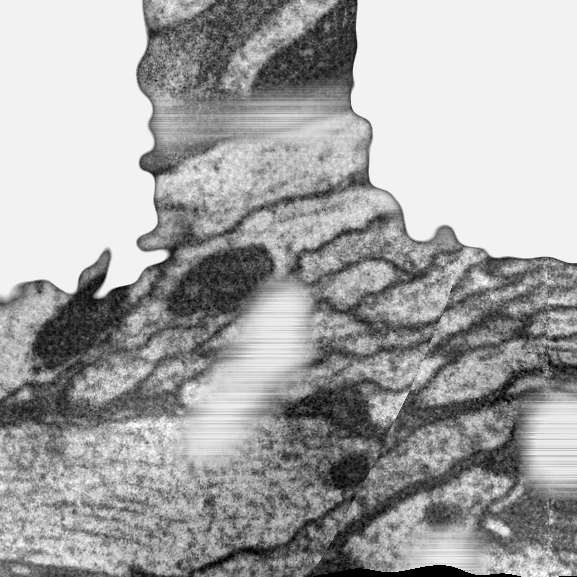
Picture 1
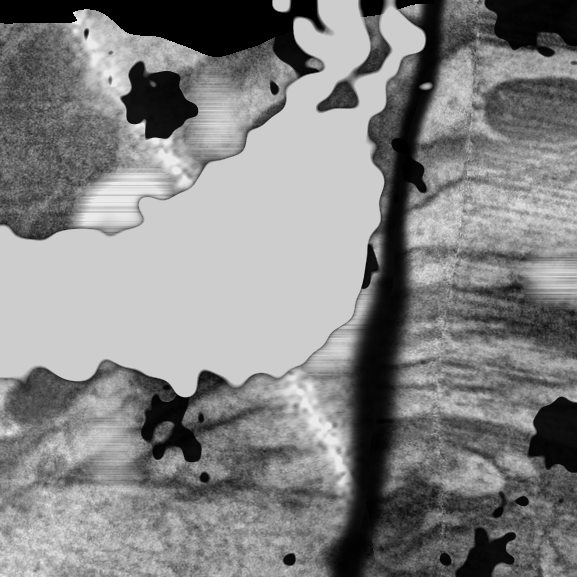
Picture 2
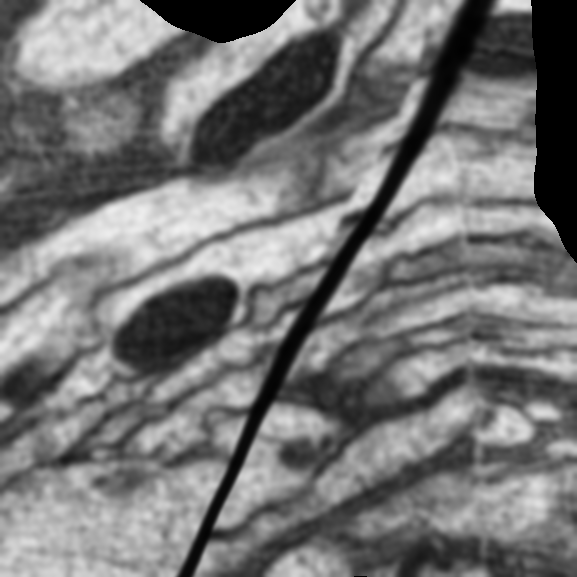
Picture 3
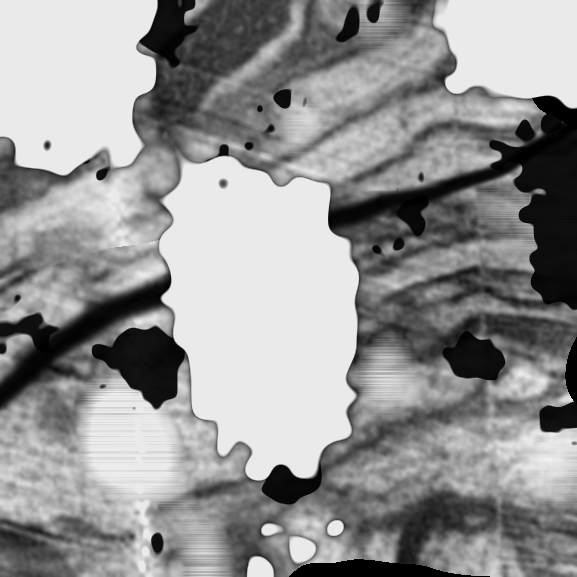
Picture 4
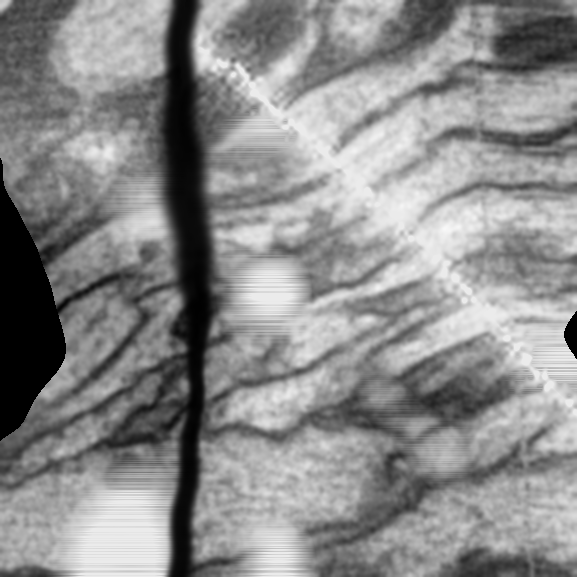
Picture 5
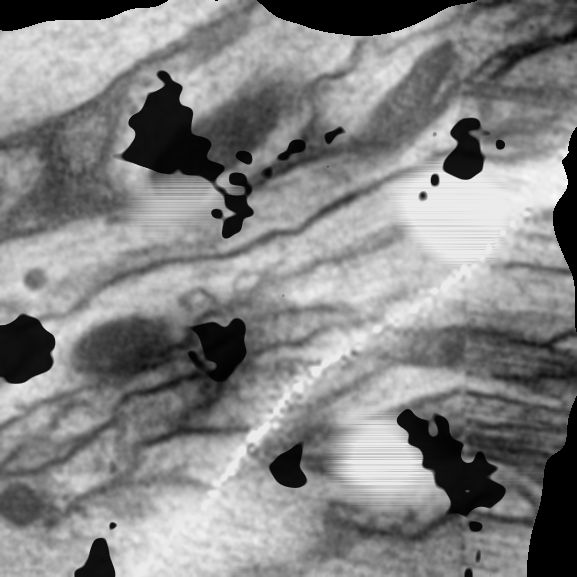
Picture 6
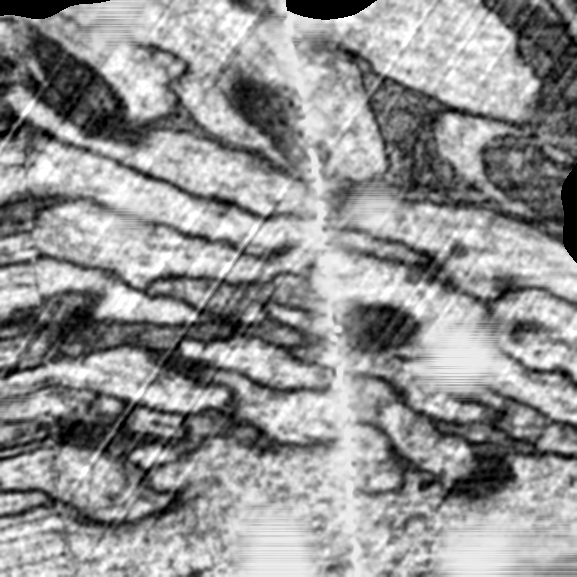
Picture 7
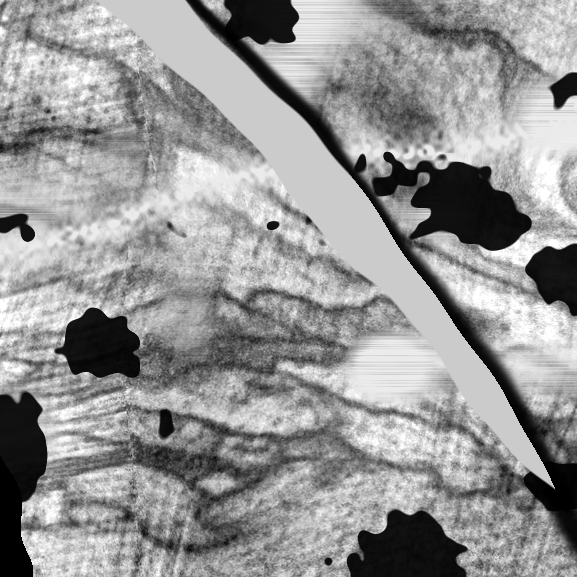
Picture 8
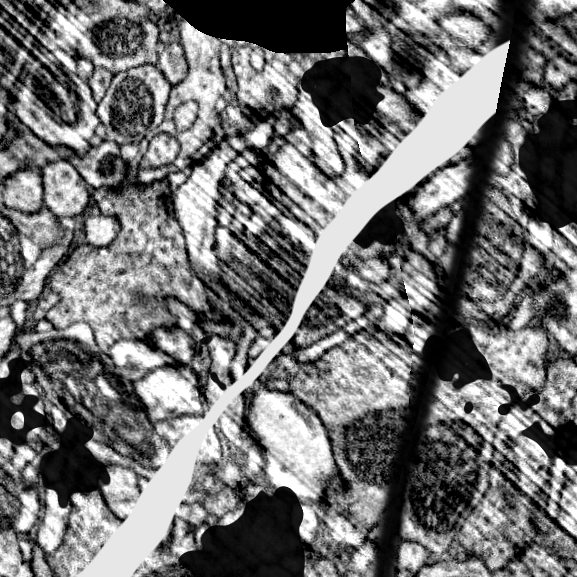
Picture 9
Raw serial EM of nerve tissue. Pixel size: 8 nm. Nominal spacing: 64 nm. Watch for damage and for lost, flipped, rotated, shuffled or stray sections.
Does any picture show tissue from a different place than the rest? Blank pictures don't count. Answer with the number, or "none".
9

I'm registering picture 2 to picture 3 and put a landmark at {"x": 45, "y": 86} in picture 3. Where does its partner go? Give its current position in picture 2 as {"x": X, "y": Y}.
{"x": 102, "y": 111}

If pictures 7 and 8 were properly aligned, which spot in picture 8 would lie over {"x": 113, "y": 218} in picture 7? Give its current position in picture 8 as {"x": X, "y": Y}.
{"x": 220, "y": 225}

